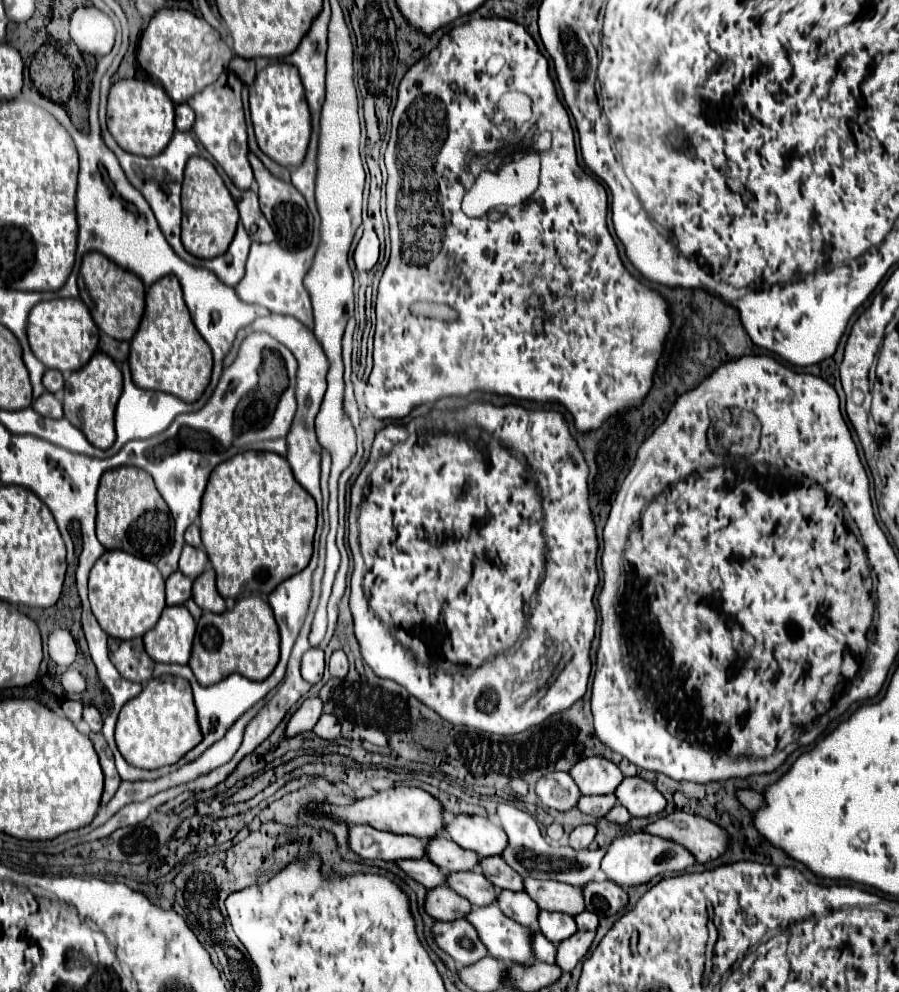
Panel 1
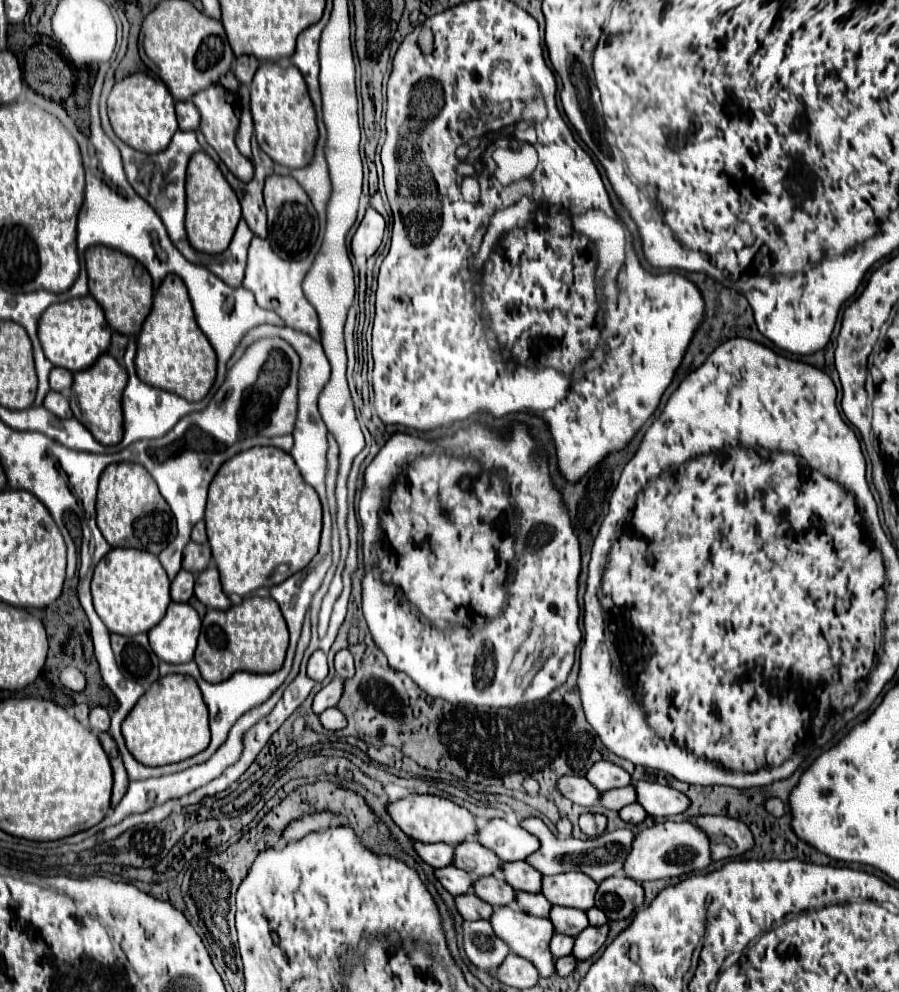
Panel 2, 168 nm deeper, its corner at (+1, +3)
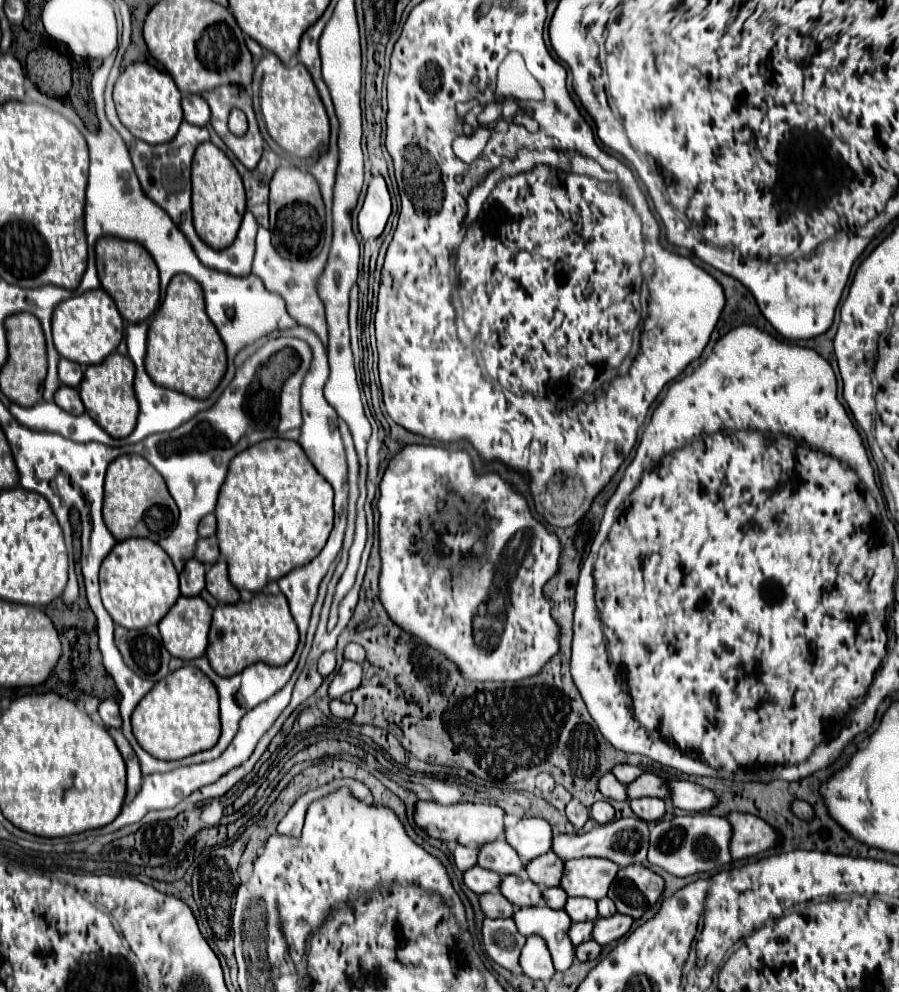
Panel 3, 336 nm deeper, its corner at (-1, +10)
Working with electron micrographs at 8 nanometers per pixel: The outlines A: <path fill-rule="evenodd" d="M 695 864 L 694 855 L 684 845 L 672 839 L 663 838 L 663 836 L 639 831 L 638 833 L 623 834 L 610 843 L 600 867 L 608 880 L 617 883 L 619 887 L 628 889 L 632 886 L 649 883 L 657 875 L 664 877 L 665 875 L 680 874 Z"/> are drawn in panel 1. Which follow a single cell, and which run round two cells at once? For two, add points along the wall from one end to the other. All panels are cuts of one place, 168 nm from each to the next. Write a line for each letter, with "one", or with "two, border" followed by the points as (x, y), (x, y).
A: one

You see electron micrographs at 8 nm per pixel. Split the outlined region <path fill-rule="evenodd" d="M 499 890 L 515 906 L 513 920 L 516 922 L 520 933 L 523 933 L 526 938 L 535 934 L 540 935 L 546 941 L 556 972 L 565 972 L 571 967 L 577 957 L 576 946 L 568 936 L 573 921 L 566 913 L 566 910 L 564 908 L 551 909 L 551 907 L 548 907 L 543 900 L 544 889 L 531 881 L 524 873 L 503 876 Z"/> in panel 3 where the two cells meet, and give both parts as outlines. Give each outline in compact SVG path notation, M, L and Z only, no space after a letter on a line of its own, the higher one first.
M524 873L503 876L499 890L515 907L534 907L544 901L544 889Z
M544 901L534 907L515 907L513 920L526 938L536 934L546 941L556 972L565 972L577 960L576 946L568 936L573 921L564 908L551 909Z

